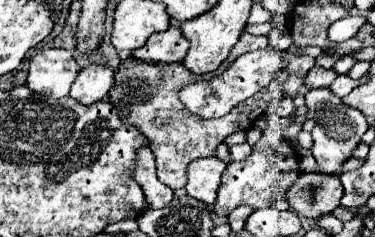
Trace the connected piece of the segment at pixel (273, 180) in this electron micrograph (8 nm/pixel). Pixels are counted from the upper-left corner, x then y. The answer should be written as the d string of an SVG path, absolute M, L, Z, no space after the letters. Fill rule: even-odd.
M283 117L283 119L277 119L277 123L267 123L267 127L263 131L263 139L253 147L253 153L239 163L227 165L223 179L221 179L219 193L217 193L217 201L215 201L215 213L217 215L229 215L239 205L249 205L253 209L273 207L273 209L281 211L274 207L275 201L287 200L283 198L285 191L299 177L297 153L285 141L285 127L289 125L289 121L291 121L291 117L287 117L287 119ZM285 167L287 167L287 171L285 171Z

